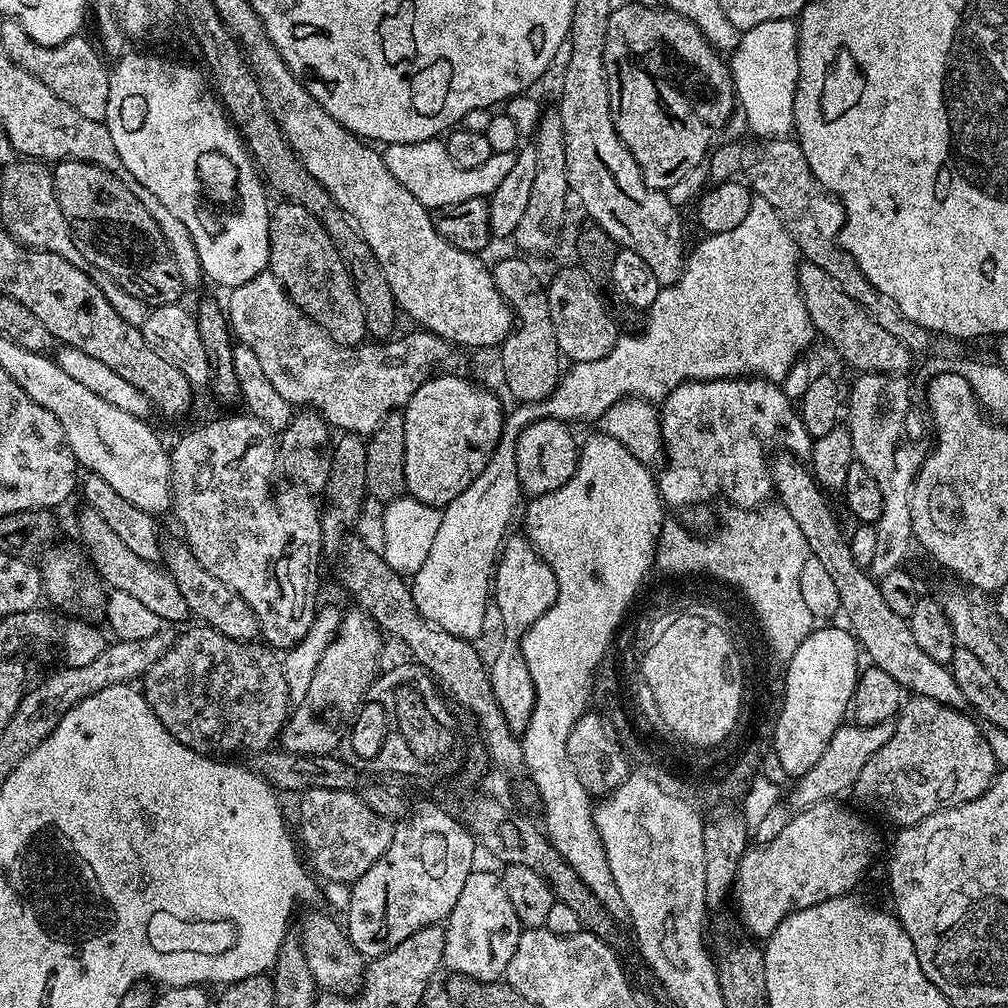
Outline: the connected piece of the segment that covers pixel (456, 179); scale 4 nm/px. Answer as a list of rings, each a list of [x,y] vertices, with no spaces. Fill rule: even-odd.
[[[425,138],[417,144],[389,144],[382,155],[386,170],[390,170],[390,174],[394,174],[394,178],[398,178],[398,182],[402,182],[402,186],[406,186],[406,190],[410,190],[410,194],[414,194],[414,198],[429,210],[466,202],[475,196],[488,198],[516,160],[511,152],[493,152],[482,166],[459,168],[450,158],[447,147],[436,138]]]

